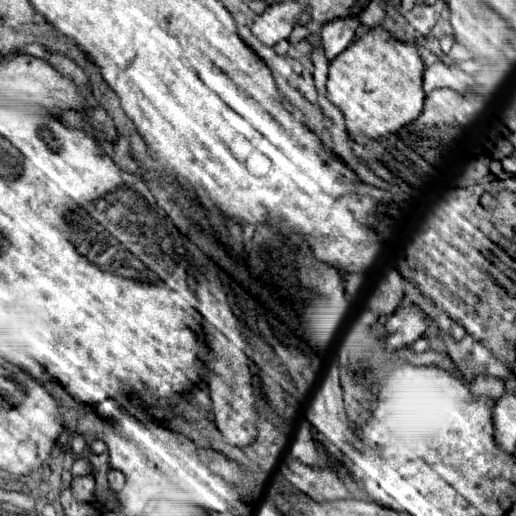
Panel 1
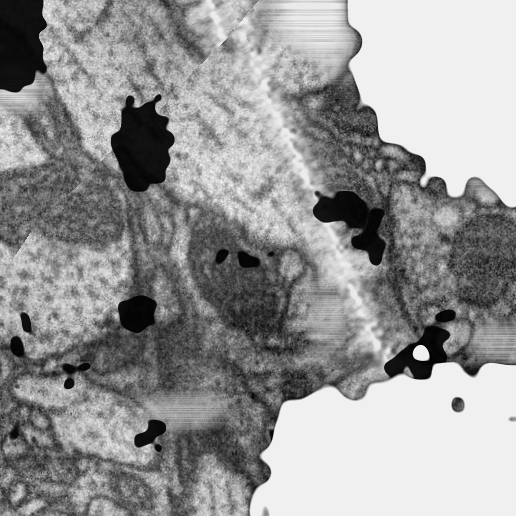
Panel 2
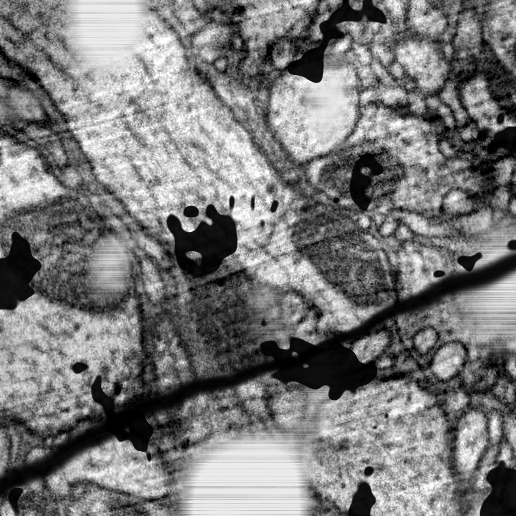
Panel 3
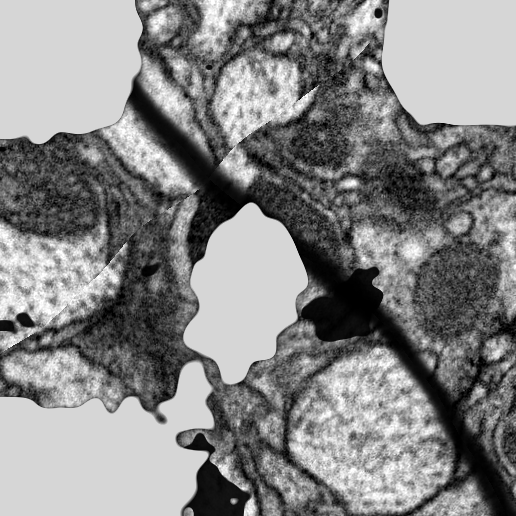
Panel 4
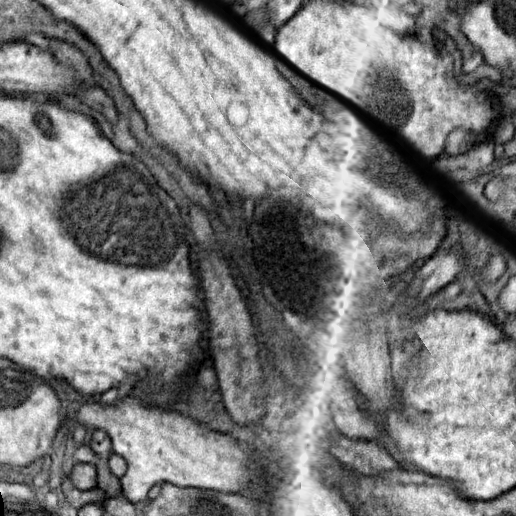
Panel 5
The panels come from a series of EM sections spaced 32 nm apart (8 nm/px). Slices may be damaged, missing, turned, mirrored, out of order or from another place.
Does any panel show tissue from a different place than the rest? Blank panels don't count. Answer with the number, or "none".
none

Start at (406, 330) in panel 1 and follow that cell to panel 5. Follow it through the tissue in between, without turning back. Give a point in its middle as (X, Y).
(438, 272)

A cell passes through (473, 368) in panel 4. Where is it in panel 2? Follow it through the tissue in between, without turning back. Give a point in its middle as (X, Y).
(479, 263)

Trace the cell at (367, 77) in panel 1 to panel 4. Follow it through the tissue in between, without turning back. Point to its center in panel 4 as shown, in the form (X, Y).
(255, 98)

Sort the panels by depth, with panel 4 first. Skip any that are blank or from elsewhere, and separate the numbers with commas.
4, 2, 3, 5, 1

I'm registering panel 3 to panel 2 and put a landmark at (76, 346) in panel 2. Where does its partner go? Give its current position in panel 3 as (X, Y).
(86, 416)

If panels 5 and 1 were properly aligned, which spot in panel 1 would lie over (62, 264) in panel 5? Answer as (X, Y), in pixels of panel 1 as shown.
(59, 268)

